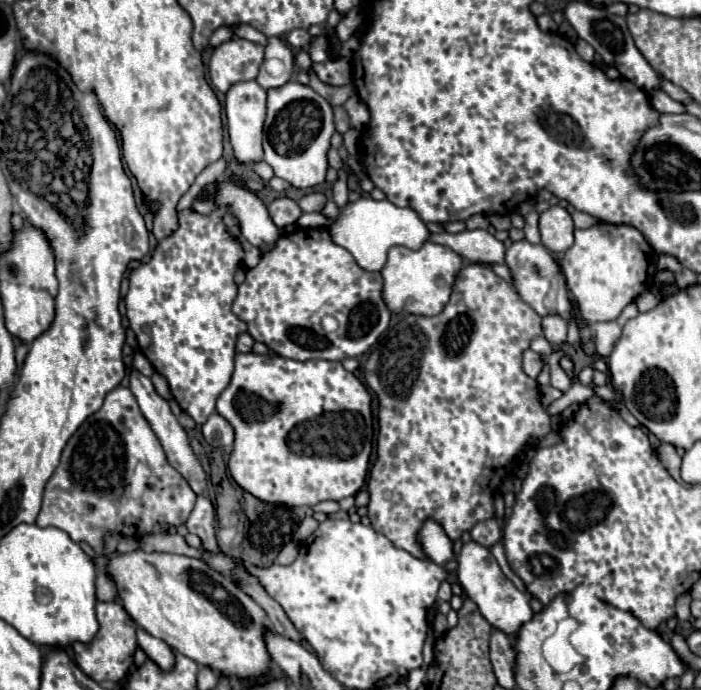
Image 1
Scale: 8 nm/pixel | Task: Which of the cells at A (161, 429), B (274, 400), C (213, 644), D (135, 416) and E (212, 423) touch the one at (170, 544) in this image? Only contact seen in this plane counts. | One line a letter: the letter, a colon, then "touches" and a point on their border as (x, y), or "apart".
A: apart
B: apart
C: touches (170, 552)
D: touches (151, 532)
E: apart

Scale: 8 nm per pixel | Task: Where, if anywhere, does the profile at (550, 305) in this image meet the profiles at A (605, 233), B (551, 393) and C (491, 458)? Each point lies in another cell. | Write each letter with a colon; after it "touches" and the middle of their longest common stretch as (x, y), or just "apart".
A: touches (565, 279)
B: apart
C: touches (526, 302)

